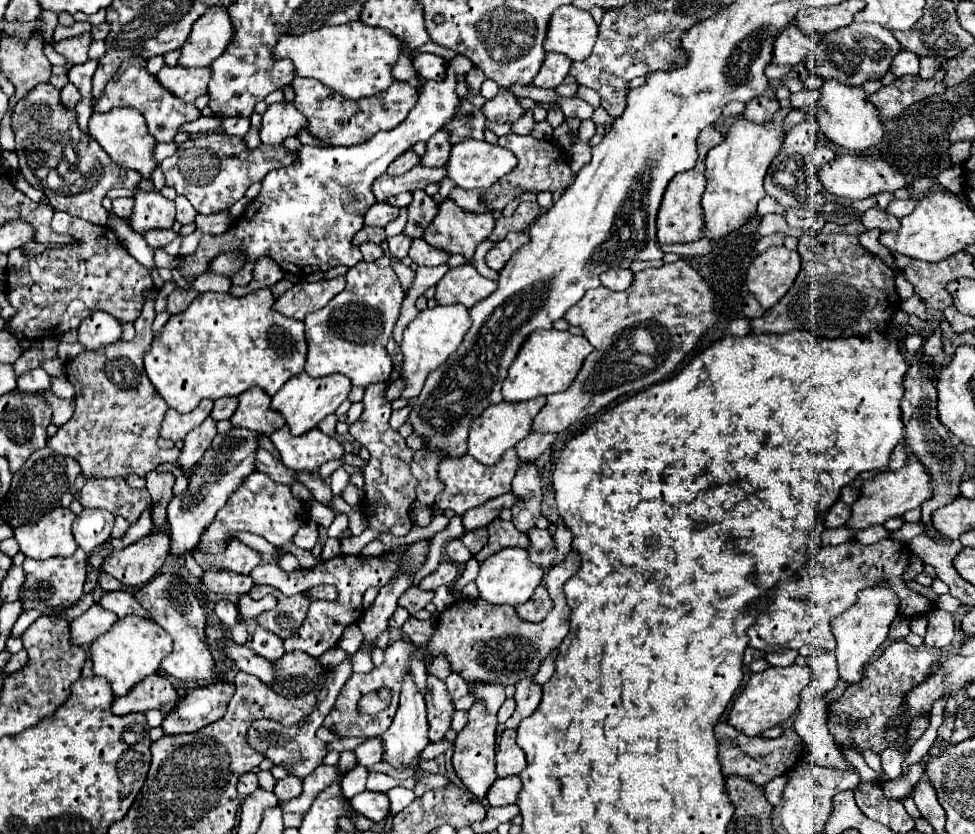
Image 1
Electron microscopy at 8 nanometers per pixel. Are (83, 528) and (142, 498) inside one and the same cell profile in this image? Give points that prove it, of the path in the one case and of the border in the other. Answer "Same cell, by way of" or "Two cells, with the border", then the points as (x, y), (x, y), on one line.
Two cells, with the border (85, 509), (104, 509), (105, 511), (110, 512), (110, 514), (113, 514), (115, 517)

